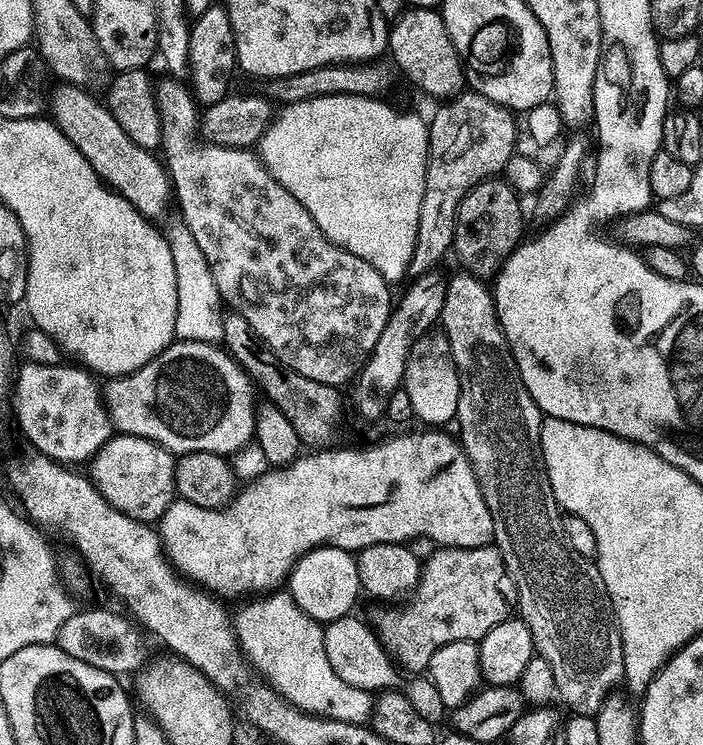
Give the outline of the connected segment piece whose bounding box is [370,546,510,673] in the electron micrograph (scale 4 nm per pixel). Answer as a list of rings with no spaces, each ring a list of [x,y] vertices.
[[[495,546],[486,548],[437,547],[423,561],[420,580],[401,608],[380,606],[370,624],[388,655],[405,673],[423,673],[434,650],[446,642],[479,642],[498,622],[509,619],[504,601],[506,569]]]

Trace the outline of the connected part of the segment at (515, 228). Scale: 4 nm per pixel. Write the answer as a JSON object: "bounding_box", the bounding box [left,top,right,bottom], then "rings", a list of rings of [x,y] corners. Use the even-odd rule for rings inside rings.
{"bounding_box":[451,178,526,278],"rings":[[[489,178],[474,185],[462,198],[456,215],[451,251],[456,252],[465,273],[477,278],[492,278],[504,259],[521,243],[526,225],[519,210],[520,196],[504,178]]]}

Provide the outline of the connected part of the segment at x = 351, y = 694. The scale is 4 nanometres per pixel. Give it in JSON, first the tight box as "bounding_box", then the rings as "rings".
{"bounding_box":[234,590,374,724],"rings":[[[276,590],[271,594],[252,598],[240,613],[235,613],[234,627],[236,630],[236,643],[240,645],[241,653],[249,665],[267,683],[271,684],[273,690],[283,696],[289,704],[314,716],[325,716],[327,720],[341,720],[347,724],[369,723],[372,714],[372,701],[374,699],[371,691],[355,689],[347,682],[342,682],[330,666],[326,658],[323,646],[322,624],[303,612],[295,602],[288,590]]]}

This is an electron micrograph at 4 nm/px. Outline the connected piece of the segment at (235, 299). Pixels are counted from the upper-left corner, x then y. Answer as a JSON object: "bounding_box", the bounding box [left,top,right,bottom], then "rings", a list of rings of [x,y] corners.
{"bounding_box":[154,79,394,386],"rings":[[[157,79],[154,84],[156,105],[160,115],[160,148],[162,153],[164,152],[163,159],[166,161],[166,171],[170,177],[170,188],[174,193],[174,200],[180,203],[180,212],[184,215],[181,216],[182,223],[190,230],[190,234],[194,234],[194,242],[198,242],[202,254],[206,254],[206,262],[210,266],[210,274],[214,274],[214,286],[218,286],[221,301],[231,311],[242,314],[242,318],[246,318],[246,322],[250,322],[252,331],[264,341],[265,346],[287,368],[302,374],[302,378],[314,378],[314,382],[344,386],[348,379],[349,383],[359,373],[364,361],[367,360],[378,342],[378,334],[382,334],[382,326],[386,326],[386,322],[390,318],[394,292],[392,296],[391,290],[388,289],[391,288],[389,281],[384,280],[382,274],[378,274],[378,270],[374,270],[374,266],[370,266],[370,262],[358,258],[358,254],[350,254],[350,250],[339,248],[334,242],[330,242],[330,238],[326,238],[326,234],[322,234],[318,222],[314,222],[314,218],[310,218],[310,210],[306,210],[306,206],[302,206],[302,202],[298,202],[298,198],[294,198],[294,194],[290,194],[290,190],[286,190],[286,186],[279,184],[269,174],[268,168],[255,151],[247,148],[223,148],[210,143],[196,144],[198,104],[193,99],[192,89],[183,79],[167,79]]]}

